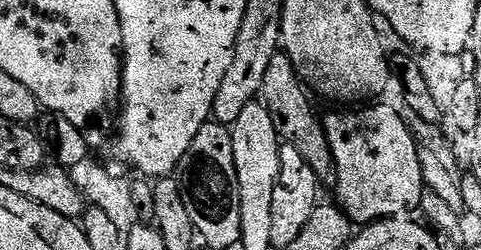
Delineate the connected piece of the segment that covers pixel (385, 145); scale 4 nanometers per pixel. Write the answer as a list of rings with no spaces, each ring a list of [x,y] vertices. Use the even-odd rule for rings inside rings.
[[[367,105],[364,111],[351,111],[348,115],[327,115],[322,116],[321,128],[323,135],[328,139],[328,147],[332,151],[332,161],[334,163],[334,178],[333,185],[335,185],[335,195],[338,206],[341,208],[342,214],[346,218],[350,219],[352,224],[355,225],[370,225],[378,223],[380,219],[393,219],[396,217],[406,216],[407,211],[415,211],[420,206],[425,192],[423,177],[421,171],[421,163],[419,161],[420,150],[415,149],[415,141],[411,137],[410,131],[407,129],[407,123],[402,119],[400,112],[392,107],[386,107],[384,105],[378,105],[378,107],[369,107],[373,105]]]

